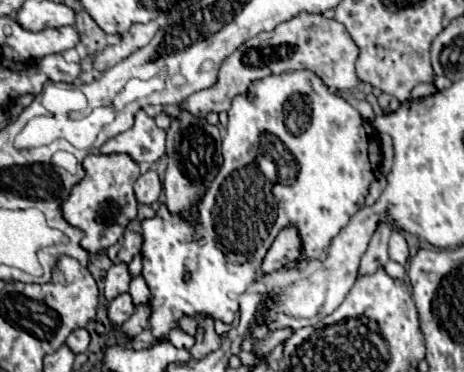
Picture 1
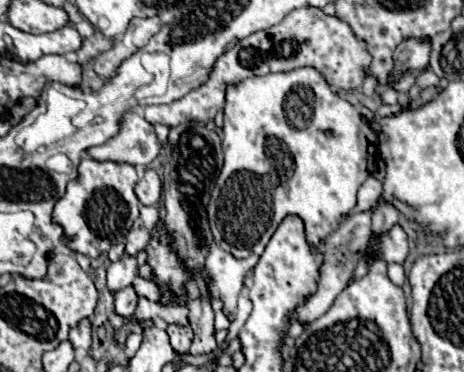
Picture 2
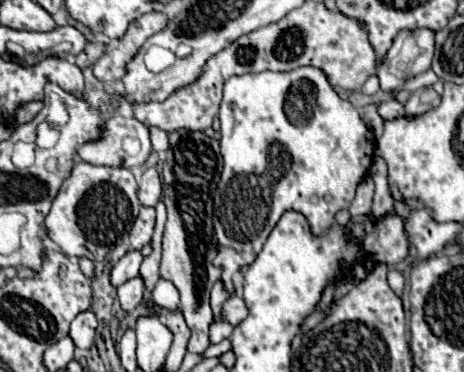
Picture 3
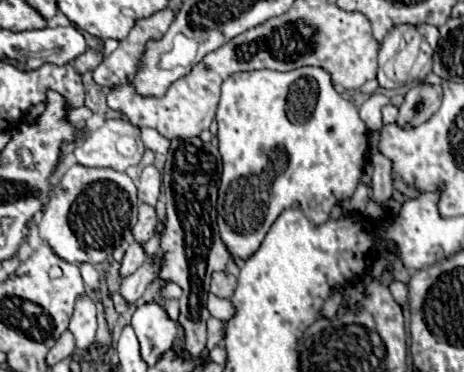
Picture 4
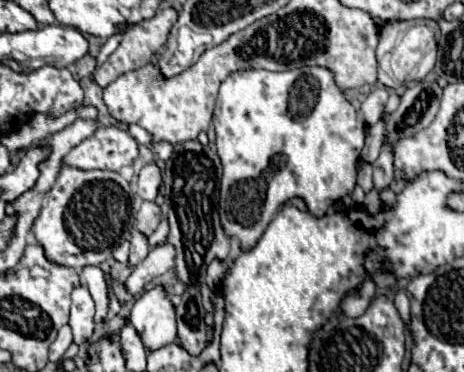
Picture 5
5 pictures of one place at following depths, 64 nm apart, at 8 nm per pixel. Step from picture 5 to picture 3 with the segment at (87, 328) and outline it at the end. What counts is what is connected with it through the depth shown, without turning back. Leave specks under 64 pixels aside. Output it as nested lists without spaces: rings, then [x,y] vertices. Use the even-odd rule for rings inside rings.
[[[92,310],[82,312],[70,324],[70,338],[74,340],[76,348],[82,348],[82,350],[90,348],[94,344],[94,334],[96,334],[96,316]]]

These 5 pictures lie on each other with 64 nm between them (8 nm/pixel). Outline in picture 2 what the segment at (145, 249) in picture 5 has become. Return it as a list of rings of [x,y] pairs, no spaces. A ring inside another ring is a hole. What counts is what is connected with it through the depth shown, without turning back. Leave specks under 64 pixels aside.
[[[122,256],[118,262],[110,264],[110,268],[108,268],[108,290],[114,294],[118,290],[128,288],[136,274],[138,274],[136,258],[134,256]]]

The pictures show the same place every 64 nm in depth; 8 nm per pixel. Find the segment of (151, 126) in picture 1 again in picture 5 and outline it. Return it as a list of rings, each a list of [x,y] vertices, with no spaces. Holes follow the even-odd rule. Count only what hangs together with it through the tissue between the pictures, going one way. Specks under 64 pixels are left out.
[[[102,126],[90,138],[82,140],[64,158],[74,168],[84,170],[120,170],[138,158],[138,142],[128,130],[118,126]]]

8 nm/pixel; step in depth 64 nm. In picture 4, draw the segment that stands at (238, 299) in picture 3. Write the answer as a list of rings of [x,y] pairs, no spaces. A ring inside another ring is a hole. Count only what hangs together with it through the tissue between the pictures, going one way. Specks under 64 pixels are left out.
[[[210,294],[210,298],[208,298],[208,310],[210,310],[210,314],[212,314],[214,318],[224,320],[224,322],[232,320],[234,314],[236,314],[236,308],[234,308],[234,304],[232,304],[230,300],[220,300],[220,298],[212,296],[212,294]]]

